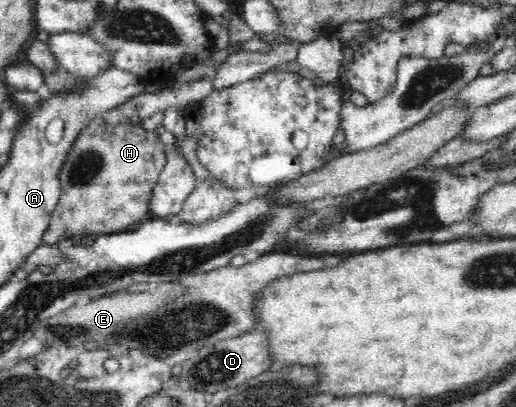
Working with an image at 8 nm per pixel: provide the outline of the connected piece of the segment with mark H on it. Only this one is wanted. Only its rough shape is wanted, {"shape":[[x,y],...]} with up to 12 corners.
{"shape":[[92,119],[60,169],[42,244],[150,216],[165,145]]}

